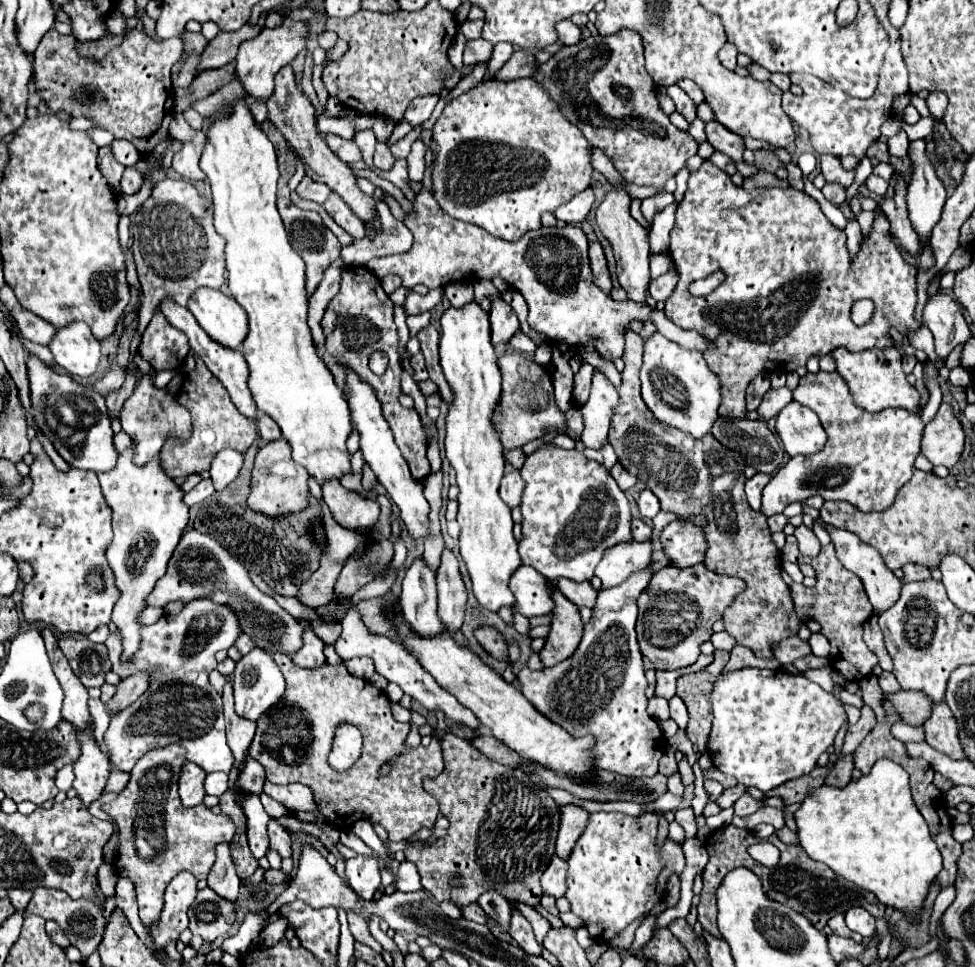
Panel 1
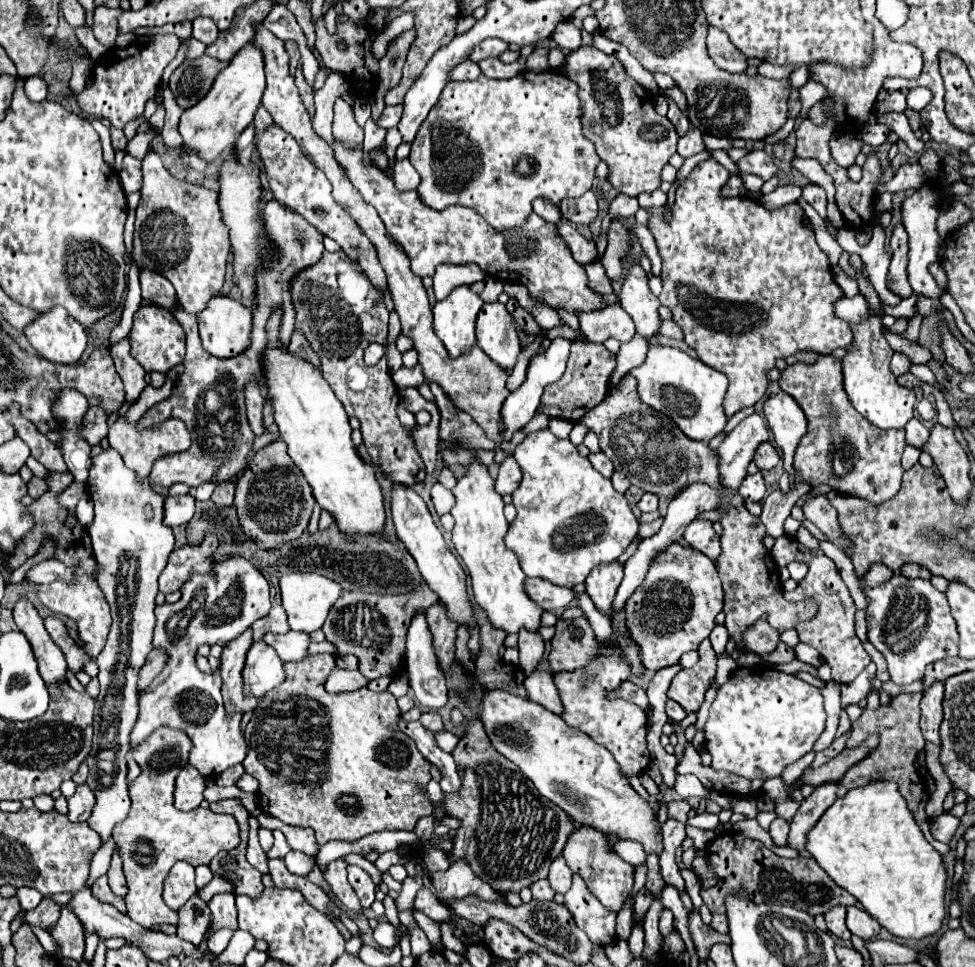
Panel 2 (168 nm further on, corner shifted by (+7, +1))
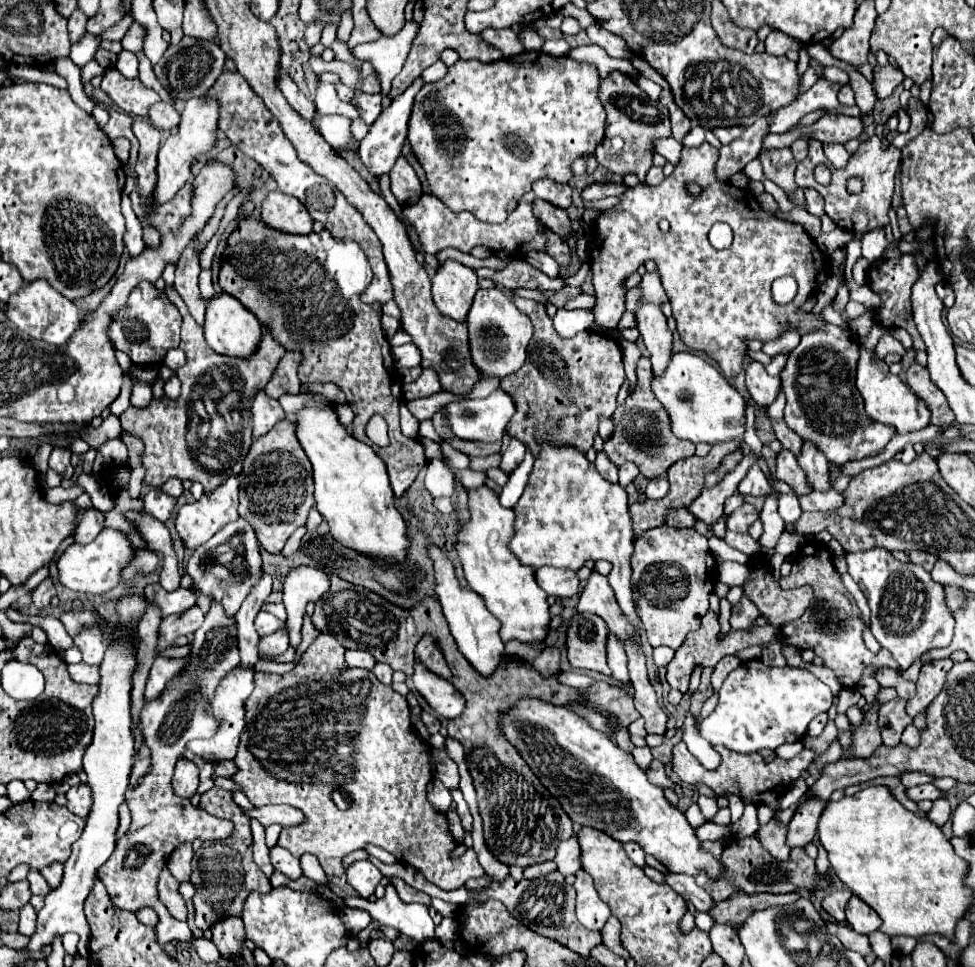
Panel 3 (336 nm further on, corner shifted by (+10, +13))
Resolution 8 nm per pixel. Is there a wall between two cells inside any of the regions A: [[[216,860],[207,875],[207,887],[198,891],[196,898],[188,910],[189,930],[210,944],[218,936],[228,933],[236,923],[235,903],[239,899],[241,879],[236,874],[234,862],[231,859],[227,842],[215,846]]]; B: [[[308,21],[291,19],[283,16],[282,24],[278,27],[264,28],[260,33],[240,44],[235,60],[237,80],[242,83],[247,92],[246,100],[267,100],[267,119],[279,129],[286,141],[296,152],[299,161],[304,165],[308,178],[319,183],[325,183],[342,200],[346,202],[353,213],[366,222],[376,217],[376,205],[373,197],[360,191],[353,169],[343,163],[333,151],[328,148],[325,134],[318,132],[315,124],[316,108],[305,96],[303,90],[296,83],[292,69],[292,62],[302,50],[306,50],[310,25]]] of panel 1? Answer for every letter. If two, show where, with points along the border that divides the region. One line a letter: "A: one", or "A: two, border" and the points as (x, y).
A: two, border (207, 887), (209, 886), (218, 894), (233, 902)
B: two, border (290, 65), (285, 64), (274, 75), (274, 85), (267, 100)

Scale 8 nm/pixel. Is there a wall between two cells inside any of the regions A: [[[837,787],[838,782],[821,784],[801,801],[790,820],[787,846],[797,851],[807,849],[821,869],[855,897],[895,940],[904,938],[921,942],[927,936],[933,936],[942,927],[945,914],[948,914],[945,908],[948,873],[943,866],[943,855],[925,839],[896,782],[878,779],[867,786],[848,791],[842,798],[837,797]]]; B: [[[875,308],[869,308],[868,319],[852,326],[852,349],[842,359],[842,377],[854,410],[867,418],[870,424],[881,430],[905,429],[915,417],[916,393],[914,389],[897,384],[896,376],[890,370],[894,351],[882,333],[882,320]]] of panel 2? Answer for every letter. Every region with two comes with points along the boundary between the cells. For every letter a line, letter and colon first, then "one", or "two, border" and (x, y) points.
A: two, border (837, 797), (808, 832), (805, 838), (806, 848)
B: one

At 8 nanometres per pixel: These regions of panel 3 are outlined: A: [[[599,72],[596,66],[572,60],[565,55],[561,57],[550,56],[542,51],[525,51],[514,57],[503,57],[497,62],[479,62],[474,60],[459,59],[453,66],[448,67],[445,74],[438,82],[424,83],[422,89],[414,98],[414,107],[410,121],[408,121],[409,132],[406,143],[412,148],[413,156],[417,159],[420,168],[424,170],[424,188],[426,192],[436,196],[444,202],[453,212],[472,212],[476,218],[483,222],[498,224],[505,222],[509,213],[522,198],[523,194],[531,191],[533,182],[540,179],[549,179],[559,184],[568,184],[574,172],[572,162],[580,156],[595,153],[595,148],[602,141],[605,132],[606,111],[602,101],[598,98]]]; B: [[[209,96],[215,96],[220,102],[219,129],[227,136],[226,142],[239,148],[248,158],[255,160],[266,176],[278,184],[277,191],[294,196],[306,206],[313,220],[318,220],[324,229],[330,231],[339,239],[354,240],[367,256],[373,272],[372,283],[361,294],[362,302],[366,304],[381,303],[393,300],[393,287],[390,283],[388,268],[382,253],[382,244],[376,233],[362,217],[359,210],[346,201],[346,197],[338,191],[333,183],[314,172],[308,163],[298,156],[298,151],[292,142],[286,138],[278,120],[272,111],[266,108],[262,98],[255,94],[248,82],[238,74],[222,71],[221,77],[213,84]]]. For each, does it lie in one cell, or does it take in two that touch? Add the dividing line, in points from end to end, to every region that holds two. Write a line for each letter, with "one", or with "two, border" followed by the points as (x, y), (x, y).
A: one
B: one

